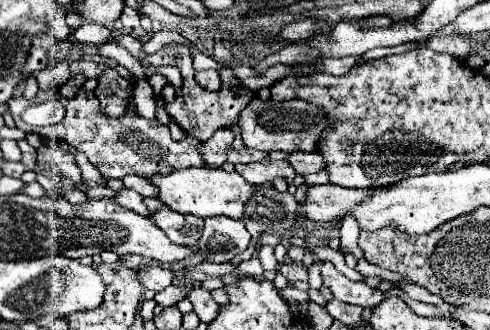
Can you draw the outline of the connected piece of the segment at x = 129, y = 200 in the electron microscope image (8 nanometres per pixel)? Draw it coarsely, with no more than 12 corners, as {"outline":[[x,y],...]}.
{"outline":[[119,190],[113,196],[117,204],[137,212],[143,204],[135,190]]}

